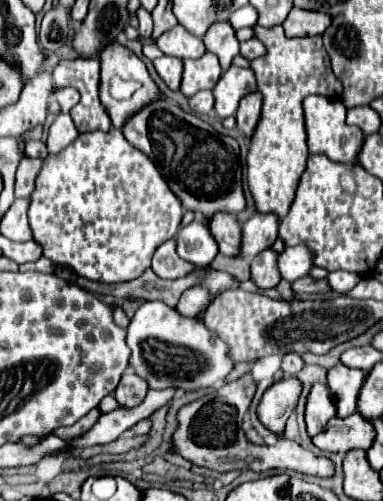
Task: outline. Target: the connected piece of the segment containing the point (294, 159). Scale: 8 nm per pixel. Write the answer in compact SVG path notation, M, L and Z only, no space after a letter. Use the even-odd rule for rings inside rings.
M254 26L254 32L266 44L268 54L252 62L252 70L258 80L258 92L264 96L264 104L246 156L248 186L256 204L256 212L276 214L282 222L282 216L286 216L296 196L296 186L308 158L302 100L310 94L340 98L342 84L338 78L334 78L328 54L322 46L322 36L286 38L282 26Z

